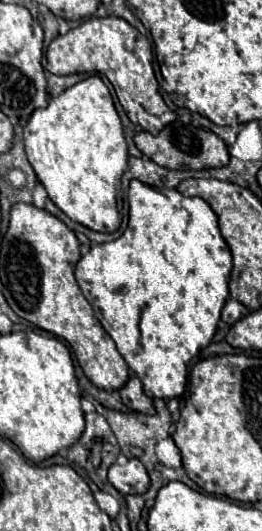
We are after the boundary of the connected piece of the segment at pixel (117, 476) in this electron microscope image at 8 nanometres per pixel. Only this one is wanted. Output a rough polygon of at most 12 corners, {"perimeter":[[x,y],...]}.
{"perimeter":[[143,463],[111,465],[109,483],[123,495],[149,489]]}

